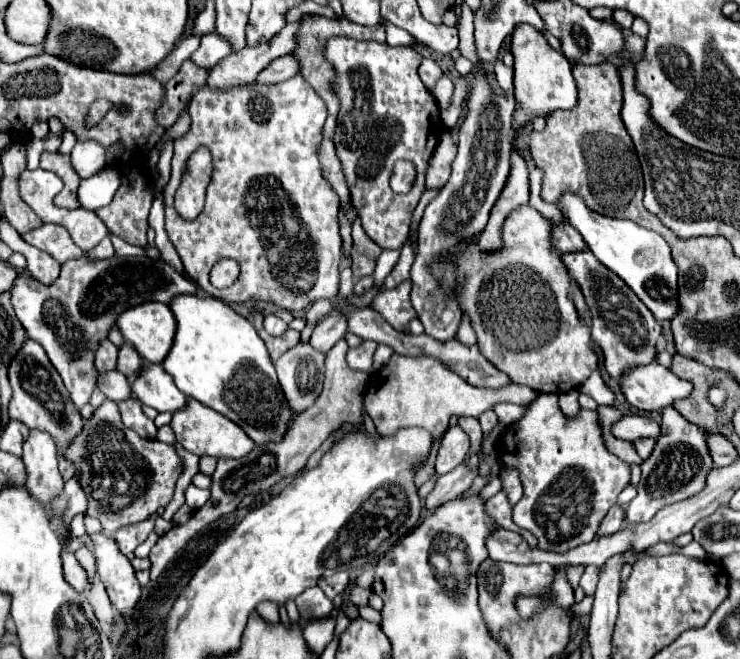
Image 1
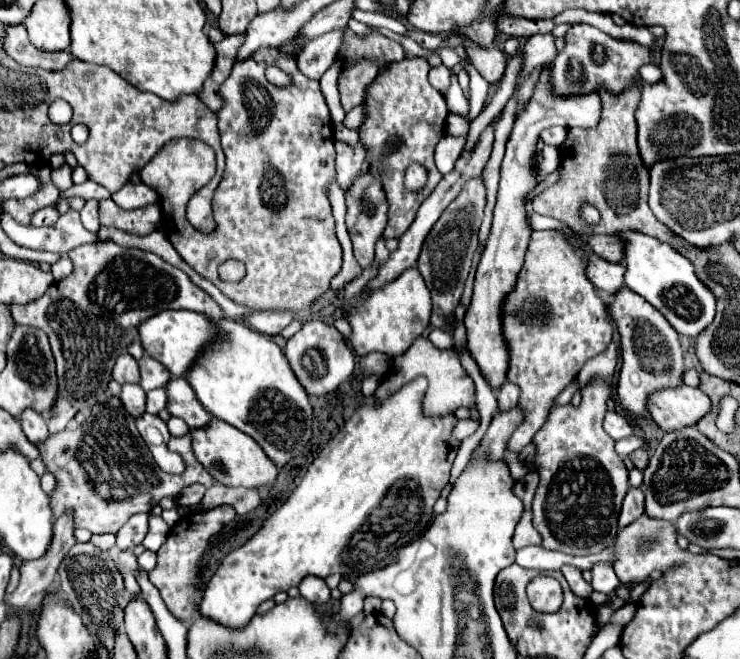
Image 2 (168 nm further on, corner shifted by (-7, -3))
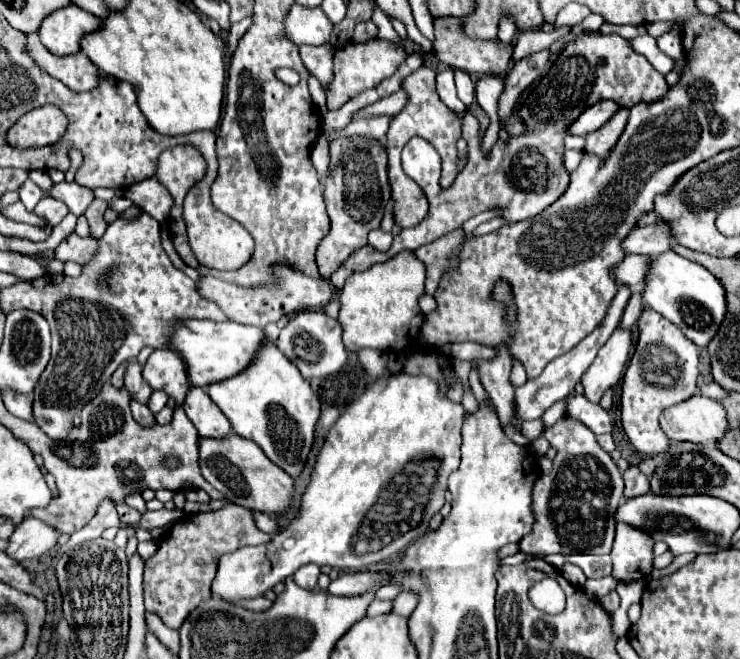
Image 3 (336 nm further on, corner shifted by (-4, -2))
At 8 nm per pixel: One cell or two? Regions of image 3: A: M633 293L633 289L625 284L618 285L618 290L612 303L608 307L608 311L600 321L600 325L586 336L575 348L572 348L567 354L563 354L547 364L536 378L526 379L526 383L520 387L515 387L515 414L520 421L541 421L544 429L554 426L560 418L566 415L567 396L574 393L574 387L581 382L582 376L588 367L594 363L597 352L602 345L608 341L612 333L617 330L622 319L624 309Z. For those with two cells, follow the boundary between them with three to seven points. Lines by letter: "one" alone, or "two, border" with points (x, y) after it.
A: two, border (564, 400), (556, 401), (537, 419)

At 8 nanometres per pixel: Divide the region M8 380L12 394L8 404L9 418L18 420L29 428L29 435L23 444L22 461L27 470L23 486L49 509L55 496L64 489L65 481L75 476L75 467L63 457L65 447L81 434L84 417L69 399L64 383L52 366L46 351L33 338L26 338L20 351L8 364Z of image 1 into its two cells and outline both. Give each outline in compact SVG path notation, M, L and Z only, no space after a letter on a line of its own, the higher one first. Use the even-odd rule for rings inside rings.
M27 337L21 344L20 351L12 357L12 361L9 361L7 373L9 387L12 390L8 404L9 418L18 420L29 429L40 429L54 437L57 445L58 470L64 481L70 480L76 474L75 467L64 459L63 451L73 438L81 434L84 417L69 399L68 391L65 391L64 383L52 366L46 351L39 342Z
M29 429L21 457L27 470L27 480L23 486L48 510L53 498L60 495L65 485L58 470L54 437L40 429Z

